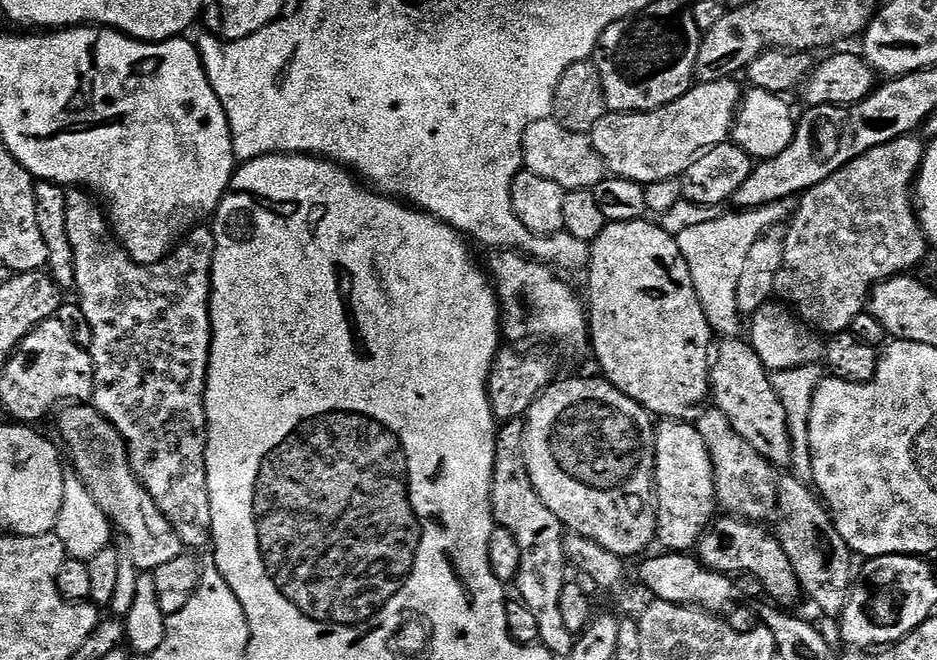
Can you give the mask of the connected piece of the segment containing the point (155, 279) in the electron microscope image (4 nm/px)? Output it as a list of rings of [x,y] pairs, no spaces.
[[[66,191],[66,234],[70,234],[70,246],[74,249],[74,266],[76,267],[75,291],[80,292],[78,303],[82,314],[86,314],[86,322],[90,322],[92,331],[92,360],[96,364],[96,385],[91,403],[118,430],[128,448],[130,466],[143,486],[154,498],[158,510],[166,514],[170,523],[177,526],[192,524],[192,544],[196,548],[209,547],[212,544],[212,515],[210,514],[210,494],[208,493],[208,475],[206,474],[206,450],[208,449],[208,419],[204,405],[204,392],[208,389],[208,359],[212,349],[212,263],[214,262],[214,234],[211,227],[197,226],[184,237],[175,250],[168,253],[156,264],[139,264],[128,257],[128,251],[120,245],[106,215],[105,209],[87,191]]]

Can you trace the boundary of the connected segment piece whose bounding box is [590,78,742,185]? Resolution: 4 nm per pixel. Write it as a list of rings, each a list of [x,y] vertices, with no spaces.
[[[729,78],[726,80],[719,80],[718,82],[706,82],[705,84],[697,83],[691,90],[686,94],[682,94],[682,98],[678,98],[674,102],[670,102],[666,106],[662,106],[658,110],[650,110],[649,112],[610,112],[607,111],[604,117],[598,121],[595,126],[593,126],[590,133],[590,139],[594,150],[602,158],[605,169],[612,176],[620,176],[624,180],[633,180],[639,184],[653,184],[654,182],[662,182],[663,180],[674,180],[677,179],[685,172],[690,166],[690,162],[694,162],[700,157],[701,154],[705,152],[707,148],[713,148],[719,144],[725,143],[729,139],[730,133],[732,131],[732,124],[736,121],[736,111],[740,108],[740,102],[742,99],[742,88],[736,85],[737,81],[735,79]]]

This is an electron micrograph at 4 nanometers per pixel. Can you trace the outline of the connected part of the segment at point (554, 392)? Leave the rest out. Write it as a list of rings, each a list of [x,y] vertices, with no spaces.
[[[572,376],[569,380],[557,379],[541,392],[539,398],[530,406],[524,420],[524,453],[526,454],[526,470],[530,474],[530,482],[546,502],[546,506],[559,518],[561,524],[569,533],[590,538],[590,542],[598,542],[598,546],[606,546],[614,555],[621,558],[636,556],[639,552],[647,553],[648,547],[656,540],[656,510],[653,504],[656,486],[656,430],[653,417],[641,404],[634,402],[626,394],[622,394],[616,387],[603,378],[591,380],[588,376]]]

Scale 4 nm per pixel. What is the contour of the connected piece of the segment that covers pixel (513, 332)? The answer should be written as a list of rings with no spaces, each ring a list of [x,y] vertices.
[[[496,250],[491,253],[492,261],[486,264],[486,272],[490,277],[500,302],[500,315],[502,317],[502,336],[508,340],[528,340],[531,336],[541,336],[544,340],[553,340],[561,344],[568,352],[580,352],[589,347],[590,329],[588,326],[588,313],[585,305],[572,293],[572,288],[553,269],[546,264],[539,264],[537,260],[529,260],[518,252]]]

